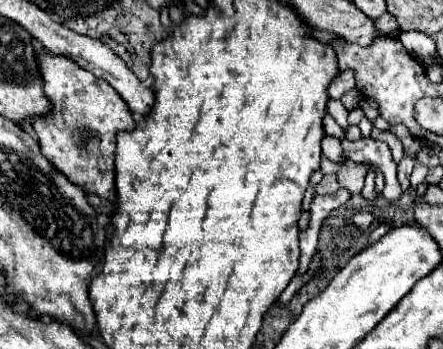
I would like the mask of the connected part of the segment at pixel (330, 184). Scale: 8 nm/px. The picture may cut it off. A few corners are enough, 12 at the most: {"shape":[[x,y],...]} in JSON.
{"shape":[[325,175],[315,185],[315,195],[331,195],[339,189],[335,175]]}

